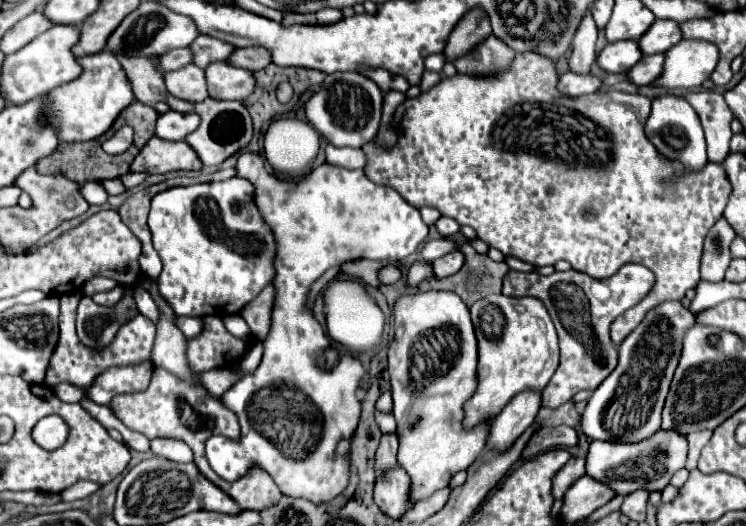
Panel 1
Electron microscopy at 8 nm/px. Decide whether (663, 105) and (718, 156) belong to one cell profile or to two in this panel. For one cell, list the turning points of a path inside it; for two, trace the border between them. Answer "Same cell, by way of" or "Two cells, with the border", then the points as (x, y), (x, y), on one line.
Two cells, with the border (683, 96), (700, 117), (707, 144), (708, 162)

